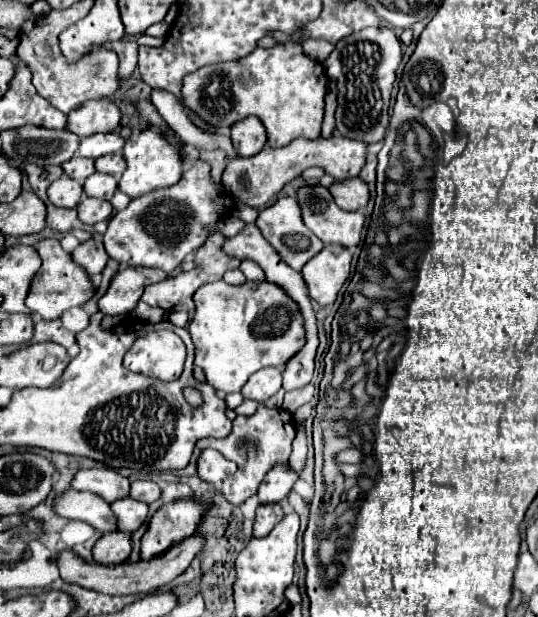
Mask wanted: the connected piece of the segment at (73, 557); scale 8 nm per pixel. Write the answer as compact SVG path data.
M193 534L181 540L179 544L171 546L165 554L157 556L155 560L139 560L135 564L119 564L119 566L101 566L101 564L85 564L81 556L75 552L61 552L57 558L57 566L61 572L61 578L67 582L75 582L79 586L111 594L111 596L125 596L125 594L151 594L155 588L171 584L181 572L187 570L187 566L193 562L193 558L203 550L205 536Z

